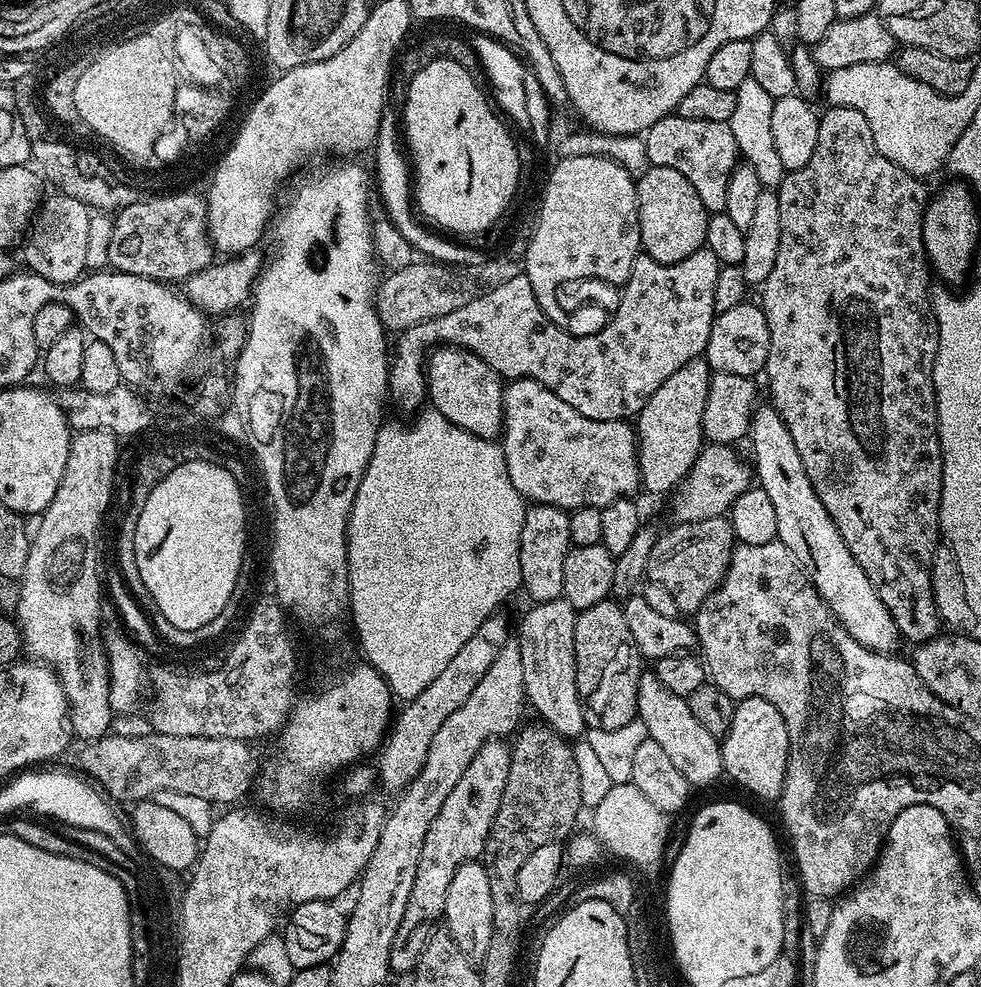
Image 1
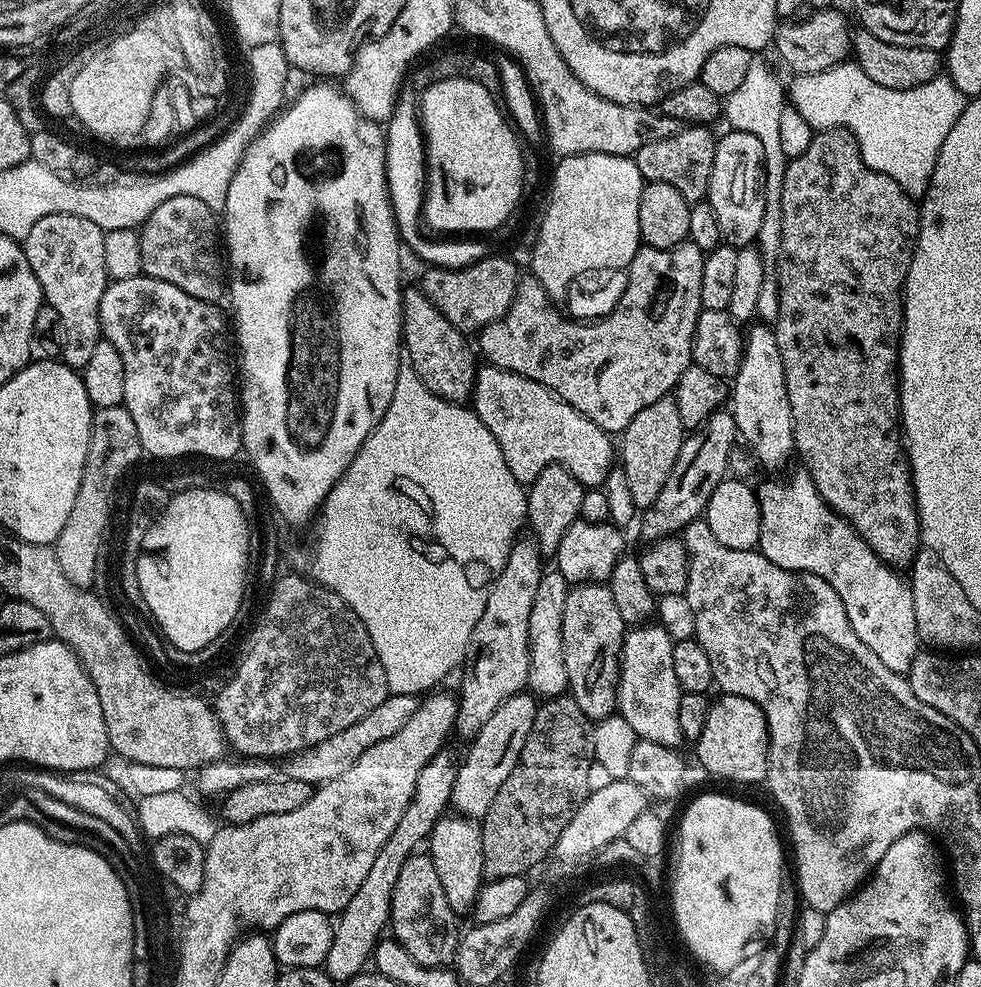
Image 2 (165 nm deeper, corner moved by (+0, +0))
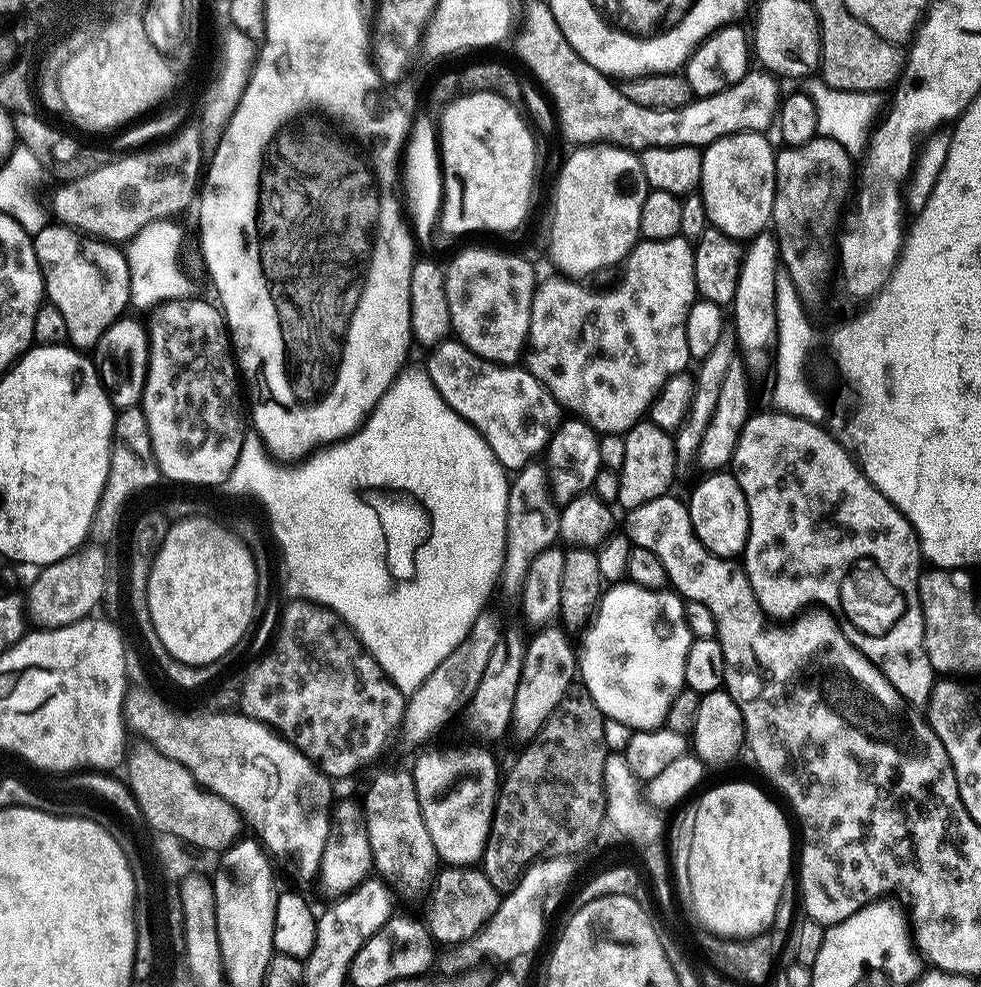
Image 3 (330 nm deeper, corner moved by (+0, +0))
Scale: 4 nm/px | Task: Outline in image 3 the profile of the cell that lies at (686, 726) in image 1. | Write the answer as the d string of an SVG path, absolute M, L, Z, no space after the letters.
M616 582L609 588L612 589L609 592L607 589L601 595L599 605L590 623L587 625L586 631L583 633L583 635L585 634L584 645L578 648L578 676L581 681L584 679L584 684L582 684L583 691L587 692L588 697L598 706L600 713L609 720L622 722L626 726L633 728L633 730L659 728L667 721L670 702L674 702L676 695L686 687L684 682L686 654L690 650L694 637L692 631L686 626L686 622L684 621L684 600L675 591L661 590L655 592L654 590L643 588L631 582Z

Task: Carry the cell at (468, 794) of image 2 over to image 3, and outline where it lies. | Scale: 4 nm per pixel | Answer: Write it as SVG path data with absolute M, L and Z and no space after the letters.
M546 626L537 631L535 635L533 640L527 641L524 650L522 674L518 678L518 690L514 693L512 725L510 727L511 735L516 735L518 739L524 740L523 742L530 742L538 734L538 730L542 730L542 726L546 722L546 718L550 718L554 706L558 706L558 702L562 702L562 698L569 695L570 689L573 687L573 685L571 686L572 679L575 681L578 676L578 654L574 646L572 648L568 642L569 633L563 627Z

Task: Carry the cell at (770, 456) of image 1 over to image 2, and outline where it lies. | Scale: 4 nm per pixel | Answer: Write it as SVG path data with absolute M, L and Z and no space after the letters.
M756 322L747 329L744 357L740 359L740 368L730 384L730 411L737 433L748 439L762 467L780 468L791 456L793 459L792 415L786 394L786 374L782 370L778 338L767 323Z

